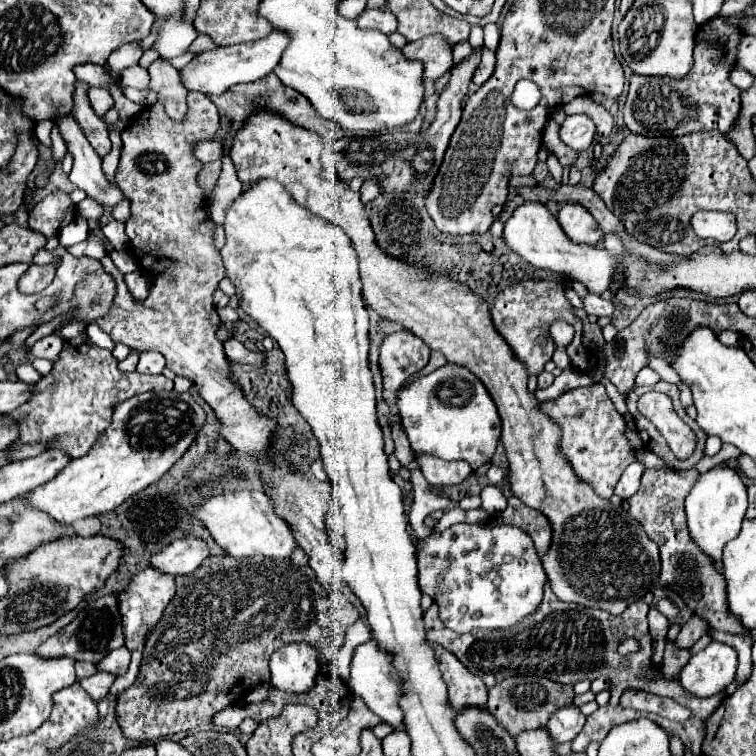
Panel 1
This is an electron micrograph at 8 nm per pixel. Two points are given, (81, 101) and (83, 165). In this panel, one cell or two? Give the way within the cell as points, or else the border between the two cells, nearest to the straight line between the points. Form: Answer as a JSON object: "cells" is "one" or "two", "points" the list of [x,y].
{"cells":"two","points":[[71,113],[76,119],[78,126],[83,130],[84,136],[96,151],[96,154],[102,159]]}

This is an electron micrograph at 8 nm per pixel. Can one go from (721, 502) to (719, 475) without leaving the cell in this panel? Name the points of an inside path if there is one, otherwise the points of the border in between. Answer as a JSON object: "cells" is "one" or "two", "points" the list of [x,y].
{"cells":"one","points":[[724,488]]}

